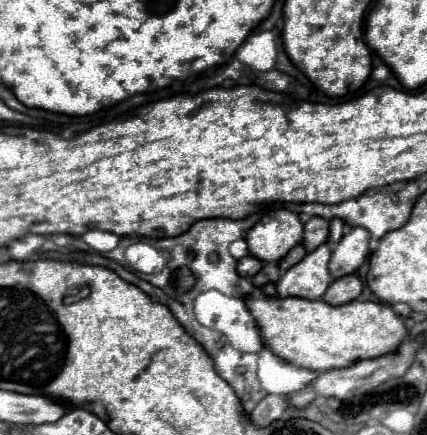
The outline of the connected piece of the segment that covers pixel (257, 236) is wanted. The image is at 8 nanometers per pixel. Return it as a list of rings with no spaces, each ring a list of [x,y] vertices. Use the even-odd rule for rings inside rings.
[[[273,208],[267,212],[245,236],[249,252],[263,262],[281,260],[295,244],[299,244],[303,224],[297,214],[287,208]]]

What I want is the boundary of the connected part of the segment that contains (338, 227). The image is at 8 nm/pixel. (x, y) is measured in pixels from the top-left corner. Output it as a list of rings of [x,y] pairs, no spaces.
[[[333,218],[331,220],[331,230],[329,230],[329,244],[337,244],[339,240],[341,240],[341,234],[343,234],[343,222],[341,222],[341,218]]]

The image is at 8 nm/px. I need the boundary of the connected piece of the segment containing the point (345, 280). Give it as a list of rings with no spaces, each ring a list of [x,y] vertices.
[[[355,274],[341,276],[341,278],[337,278],[337,280],[331,282],[331,286],[327,288],[323,300],[329,302],[329,304],[333,304],[333,306],[347,304],[347,302],[359,298],[361,290],[363,290],[363,282],[361,282],[359,276],[355,276]]]

